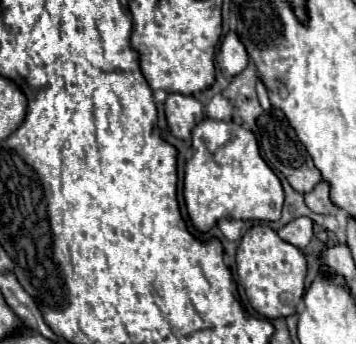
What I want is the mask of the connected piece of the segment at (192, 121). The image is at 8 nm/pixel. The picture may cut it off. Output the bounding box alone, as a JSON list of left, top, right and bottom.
[164,93,204,139]

